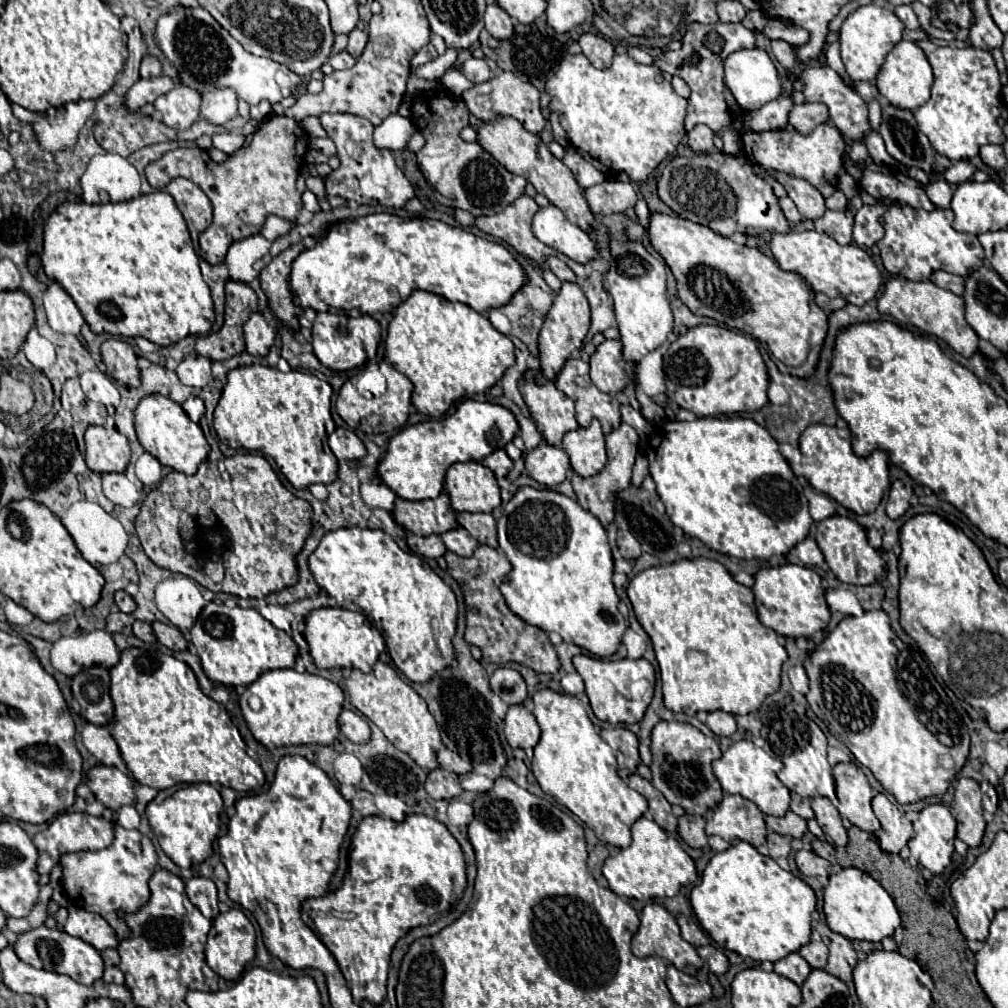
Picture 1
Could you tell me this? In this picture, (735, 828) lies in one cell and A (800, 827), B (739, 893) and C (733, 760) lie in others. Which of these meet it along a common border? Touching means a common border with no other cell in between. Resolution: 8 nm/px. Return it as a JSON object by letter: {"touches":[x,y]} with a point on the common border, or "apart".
{"A":{"touches":[765,822]},"B":{"touches":[746,841]},"C":{"touches":[747,800]}}

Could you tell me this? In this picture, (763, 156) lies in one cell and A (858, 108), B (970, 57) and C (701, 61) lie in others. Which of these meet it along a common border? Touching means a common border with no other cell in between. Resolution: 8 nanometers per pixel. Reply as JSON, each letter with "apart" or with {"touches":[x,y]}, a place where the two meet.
{"A":{"touches":[838,130]},"B":"apart","C":{"touches":[741,144]}}

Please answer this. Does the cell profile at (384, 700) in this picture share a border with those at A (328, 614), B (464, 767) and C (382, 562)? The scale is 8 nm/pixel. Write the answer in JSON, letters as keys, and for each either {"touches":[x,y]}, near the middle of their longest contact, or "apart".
{"A":{"touches":[365,672]},"B":{"touches":[436,756]},"C":{"touches":[395,668]}}

